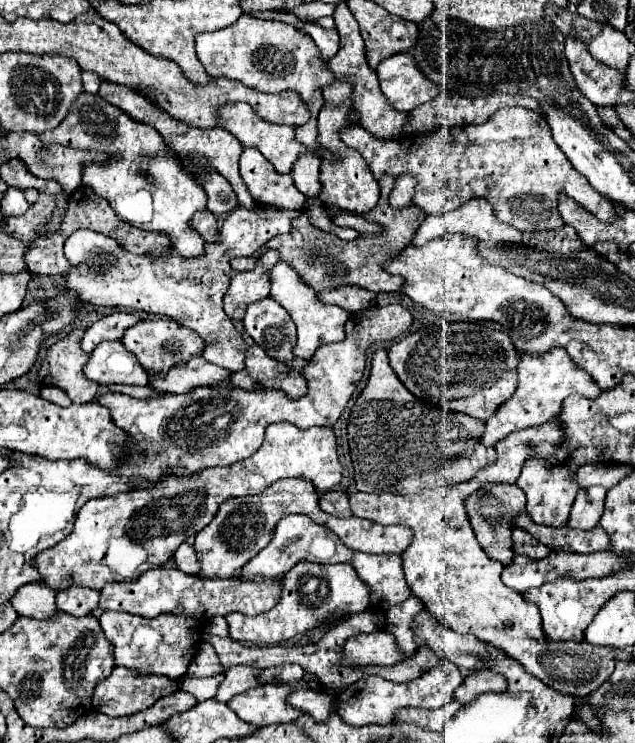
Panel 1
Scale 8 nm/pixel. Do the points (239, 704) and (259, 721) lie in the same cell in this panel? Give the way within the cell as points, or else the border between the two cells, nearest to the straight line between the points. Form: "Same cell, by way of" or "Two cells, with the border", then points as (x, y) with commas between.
Same cell, by way of (250, 712)

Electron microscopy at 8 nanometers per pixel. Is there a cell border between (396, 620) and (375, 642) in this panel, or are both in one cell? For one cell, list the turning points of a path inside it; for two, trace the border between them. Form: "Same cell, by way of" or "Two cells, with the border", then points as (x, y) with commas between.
Two cells, with the border (383, 630), (392, 633), (396, 637), (400, 650), (405, 655), (405, 660)

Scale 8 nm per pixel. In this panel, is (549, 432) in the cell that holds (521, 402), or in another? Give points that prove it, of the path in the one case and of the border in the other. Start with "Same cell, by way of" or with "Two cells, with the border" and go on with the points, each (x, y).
Two cells, with the border (495, 447), (502, 439), (505, 439), (514, 431), (539, 427), (557, 418)

